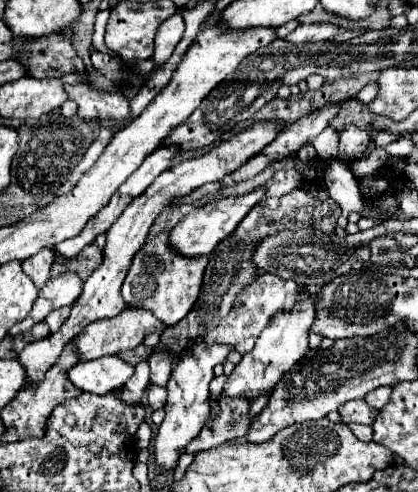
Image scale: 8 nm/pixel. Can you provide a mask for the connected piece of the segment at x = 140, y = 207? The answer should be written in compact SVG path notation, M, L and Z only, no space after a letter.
M257 121L253 125L249 125L247 129L239 131L237 135L227 137L225 141L221 141L217 147L213 147L211 151L207 151L205 155L193 157L189 161L183 161L179 165L169 167L165 173L161 173L157 177L157 181L153 181L149 185L149 189L139 195L137 199L133 199L129 203L129 207L121 213L121 217L111 225L109 233L107 233L107 245L103 251L103 265L97 267L93 271L93 275L85 281L83 285L83 293L77 301L77 305L71 309L69 319L63 323L63 327L55 333L51 333L49 337L41 339L41 341L33 341L29 343L19 355L17 361L25 367L25 383L27 385L35 385L43 379L45 371L53 365L53 361L57 361L57 357L61 355L61 349L77 335L81 333L81 329L85 329L89 323L97 321L97 319L105 319L105 317L113 317L117 313L121 313L125 309L125 301L121 297L121 285L123 279L129 271L129 265L135 257L135 253L143 247L143 243L147 241L149 229L153 225L153 221L159 217L161 209L169 207L175 203L175 199L189 195L193 189L211 183L211 181L223 181L225 175L229 175L231 171L239 169L245 161L249 161L249 157L253 157L253 153L259 153L265 145L269 145L277 133L281 131L281 123L279 121Z

